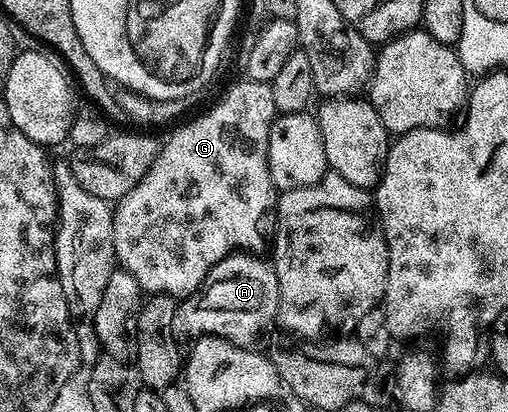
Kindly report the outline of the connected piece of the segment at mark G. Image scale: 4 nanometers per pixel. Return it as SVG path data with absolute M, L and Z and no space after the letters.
M241 80L236 82L205 114L197 116L193 122L185 121L185 126L177 125L176 131L172 134L169 142L165 141L160 150L160 155L151 168L146 172L135 188L133 188L126 197L119 199L114 206L113 220L113 248L116 250L116 261L123 269L138 280L141 291L149 295L170 294L173 298L180 300L185 296L193 294L195 290L200 289L208 281L210 268L218 264L229 254L240 252L260 252L264 246L264 237L273 233L276 225L276 199L278 191L275 184L270 180L270 164L268 163L268 141L270 140L270 128L272 122L277 116L276 105L274 104L274 92L271 85L267 82L250 82Z

